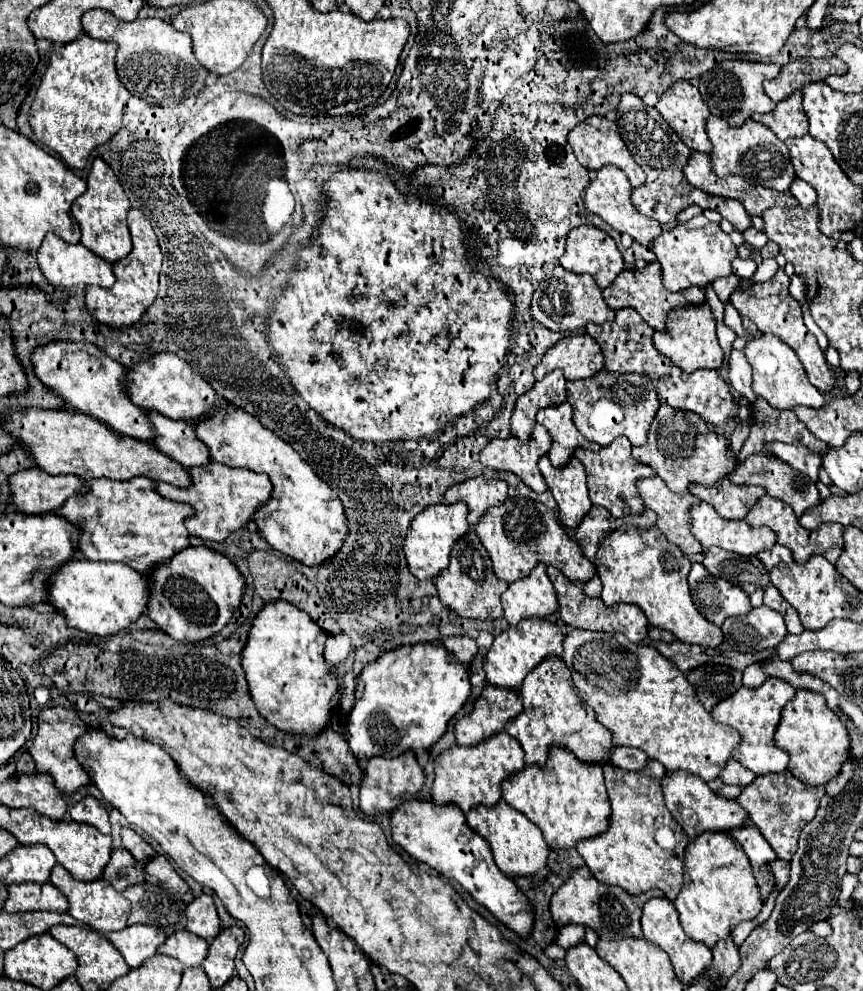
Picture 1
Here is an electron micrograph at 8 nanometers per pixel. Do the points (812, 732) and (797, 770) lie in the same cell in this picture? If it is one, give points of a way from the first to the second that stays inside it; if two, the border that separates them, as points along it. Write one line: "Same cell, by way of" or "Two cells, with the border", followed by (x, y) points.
Same cell, by way of (810, 757), (800, 765)

